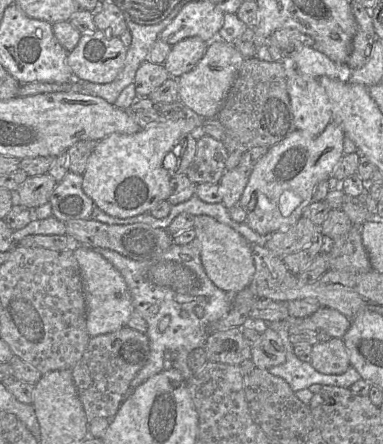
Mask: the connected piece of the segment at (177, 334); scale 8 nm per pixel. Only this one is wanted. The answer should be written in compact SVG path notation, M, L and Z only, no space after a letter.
M196 238L186 245L173 243L165 252L146 260L133 260L110 249L92 249L121 273L134 309L147 322L149 356L132 380L130 393L150 377L169 368L178 370L188 381L193 375L187 364L189 353L204 347L209 336L208 325L228 314L238 292L223 291L209 279L200 258L200 242Z

